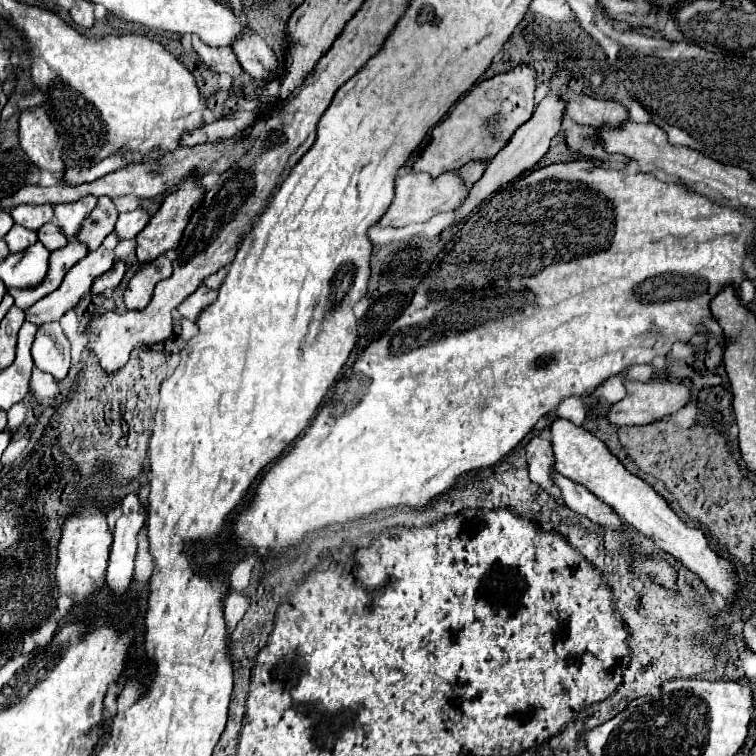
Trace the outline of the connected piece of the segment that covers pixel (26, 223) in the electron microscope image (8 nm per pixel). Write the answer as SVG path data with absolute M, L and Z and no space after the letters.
M18 205L10 211L14 223L38 231L44 223L52 221L52 207L50 205Z

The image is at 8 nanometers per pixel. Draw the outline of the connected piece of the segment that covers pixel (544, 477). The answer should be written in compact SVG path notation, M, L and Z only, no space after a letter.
M534 437L526 447L526 457L528 457L530 479L538 483L544 491L548 491L558 501L558 505L566 505L562 499L562 491L556 487L556 483L552 481L552 473L550 473L554 469L552 445L542 437Z

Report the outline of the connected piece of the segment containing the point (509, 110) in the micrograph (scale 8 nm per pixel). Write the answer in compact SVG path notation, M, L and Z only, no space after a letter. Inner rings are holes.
M518 65L506 73L478 83L456 103L452 113L432 129L432 141L416 159L414 169L438 177L444 171L460 169L464 165L460 173L464 181L468 181L468 185L474 185L484 175L486 161L490 161L500 149L504 149L516 129L532 117L536 109L534 89L536 69L532 69L532 65ZM476 157L484 157L484 161L474 161Z

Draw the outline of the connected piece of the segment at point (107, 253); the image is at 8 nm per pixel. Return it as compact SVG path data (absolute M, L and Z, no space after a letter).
M110 233L104 243L96 249L96 251L90 251L80 263L76 263L64 277L62 285L52 291L50 295L46 295L44 299L40 299L38 303L34 303L30 309L26 309L26 321L34 323L34 325L42 325L42 323L50 323L50 321L58 321L68 309L74 309L78 305L78 301L90 291L94 279L98 279L100 275L104 275L112 265L114 265L114 247L118 245L116 241L116 233Z

